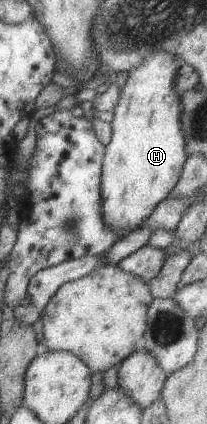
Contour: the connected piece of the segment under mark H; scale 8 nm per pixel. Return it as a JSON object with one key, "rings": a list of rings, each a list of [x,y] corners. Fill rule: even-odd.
{"rings":[[[162,50],[145,54],[144,61],[128,72],[113,109],[111,138],[101,163],[100,213],[104,225],[121,236],[138,229],[152,215],[156,204],[176,185],[187,158],[180,129],[180,96],[174,89],[174,58]]]}

